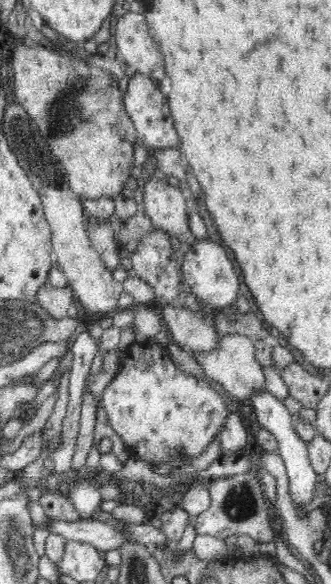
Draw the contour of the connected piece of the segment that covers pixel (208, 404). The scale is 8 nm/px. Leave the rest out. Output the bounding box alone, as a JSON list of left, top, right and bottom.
[101,340,233,465]

